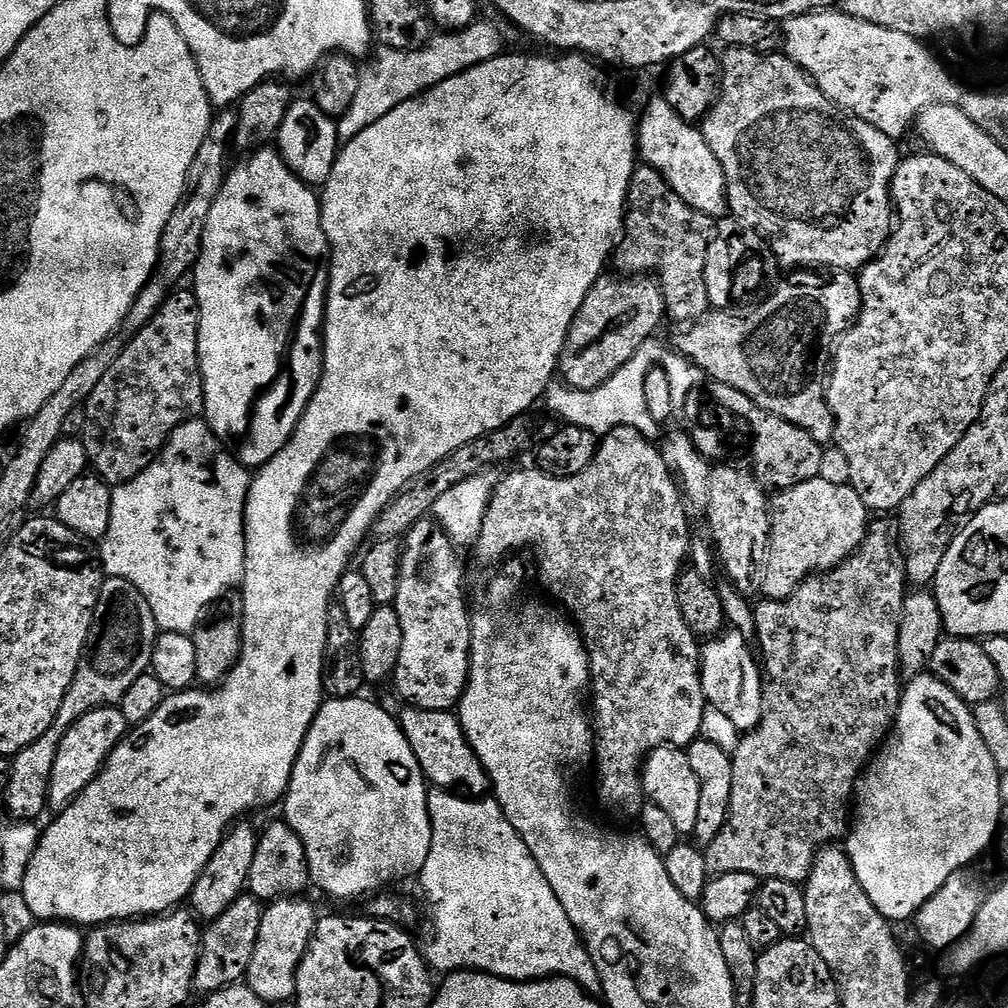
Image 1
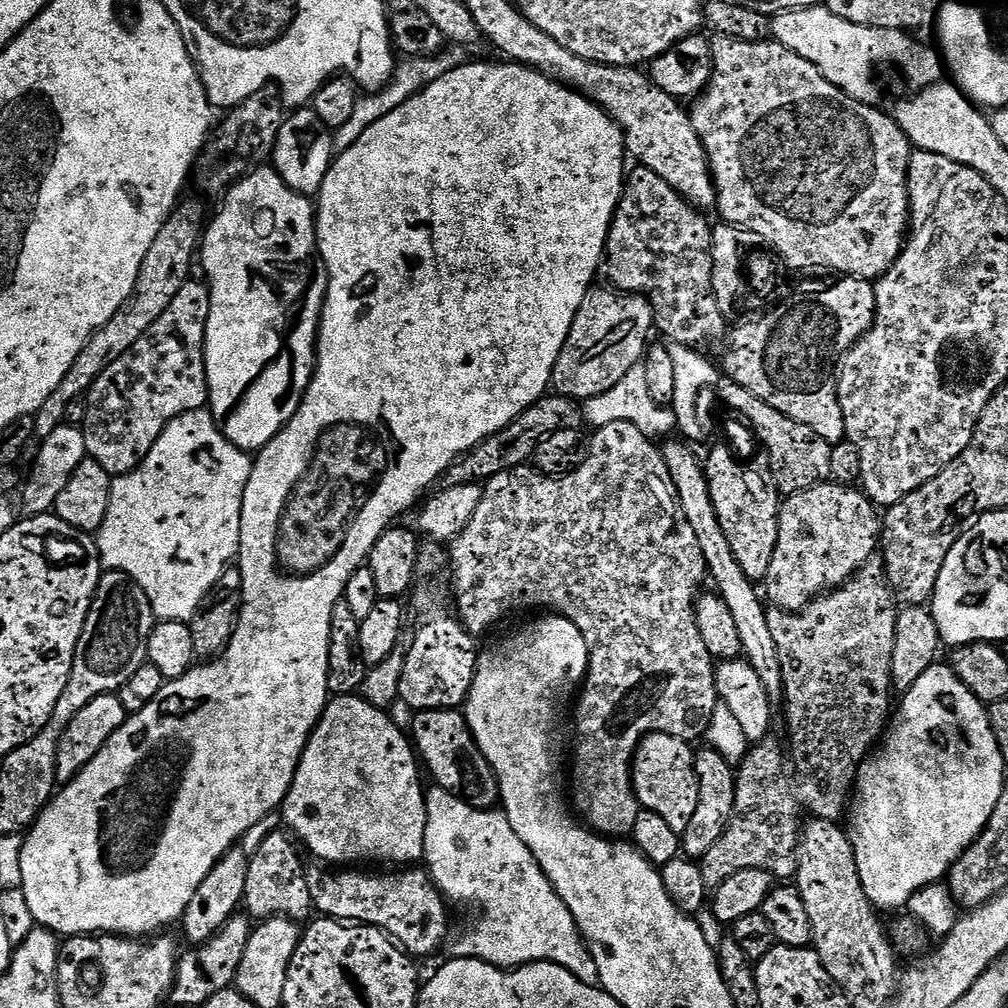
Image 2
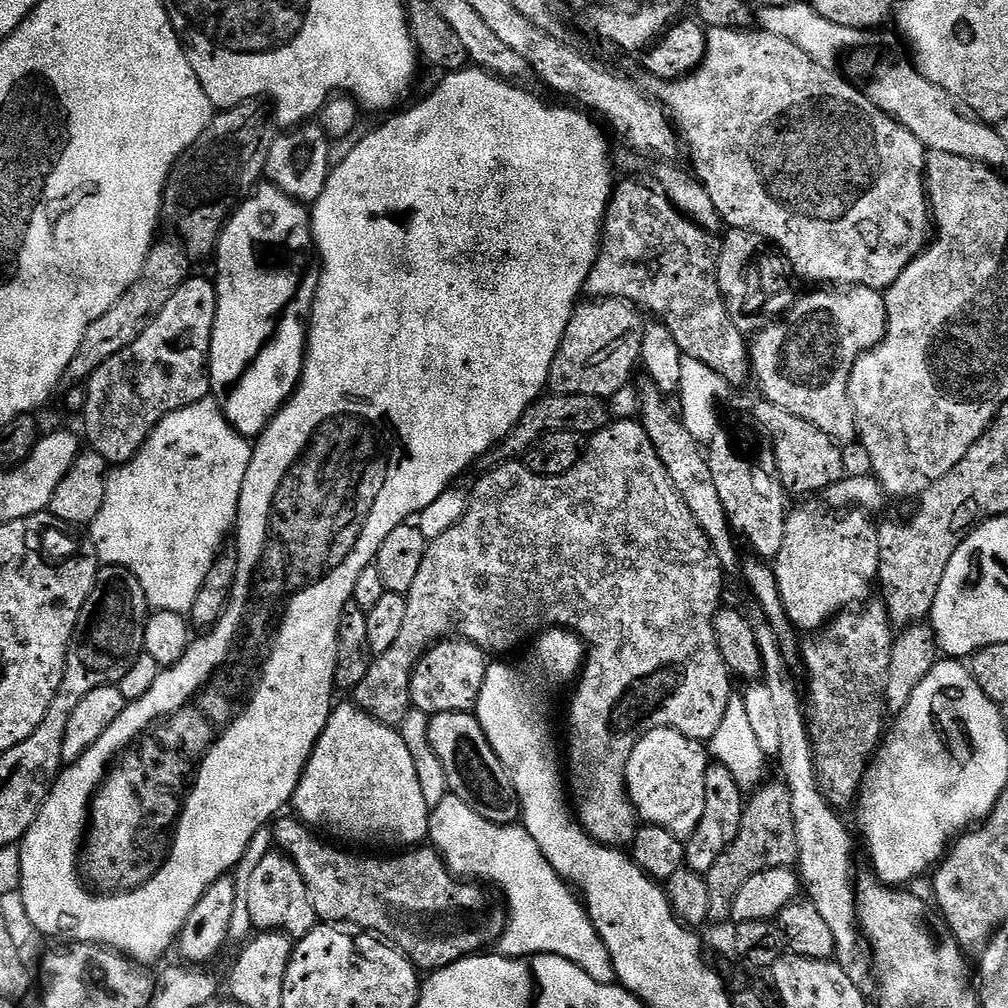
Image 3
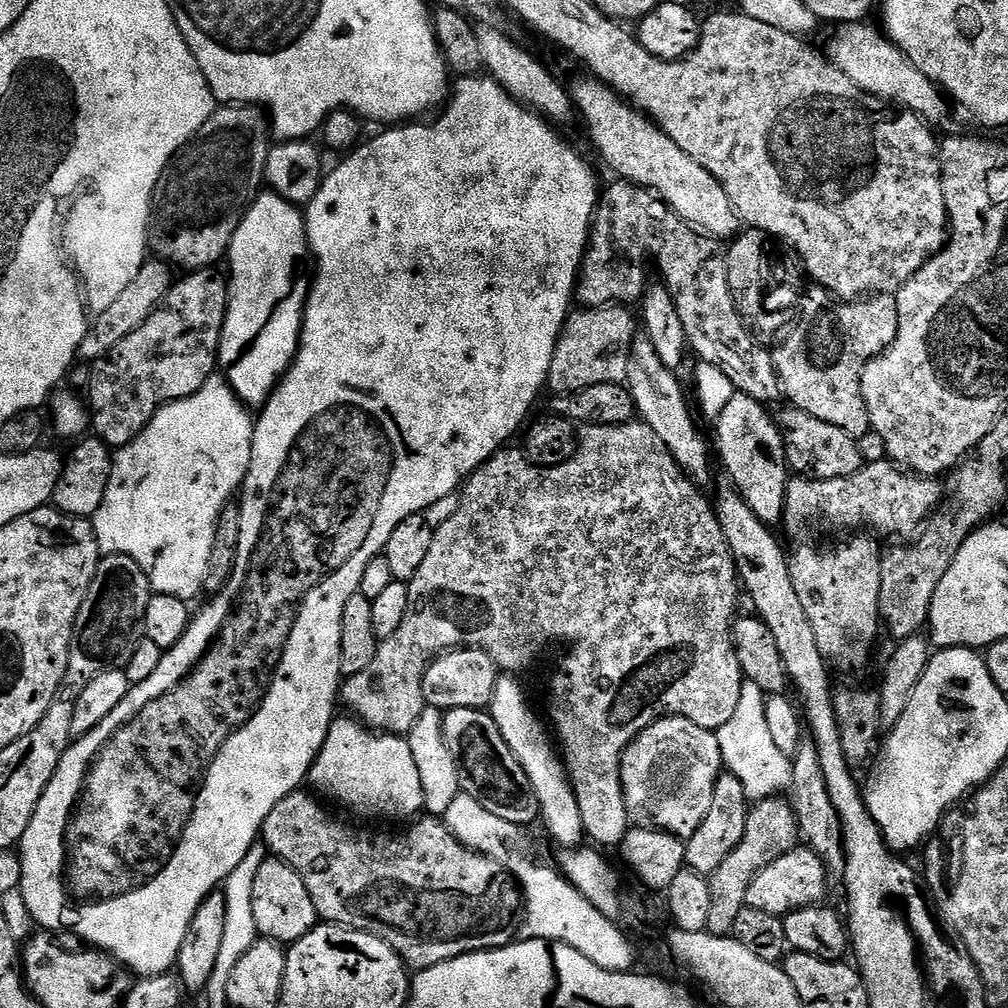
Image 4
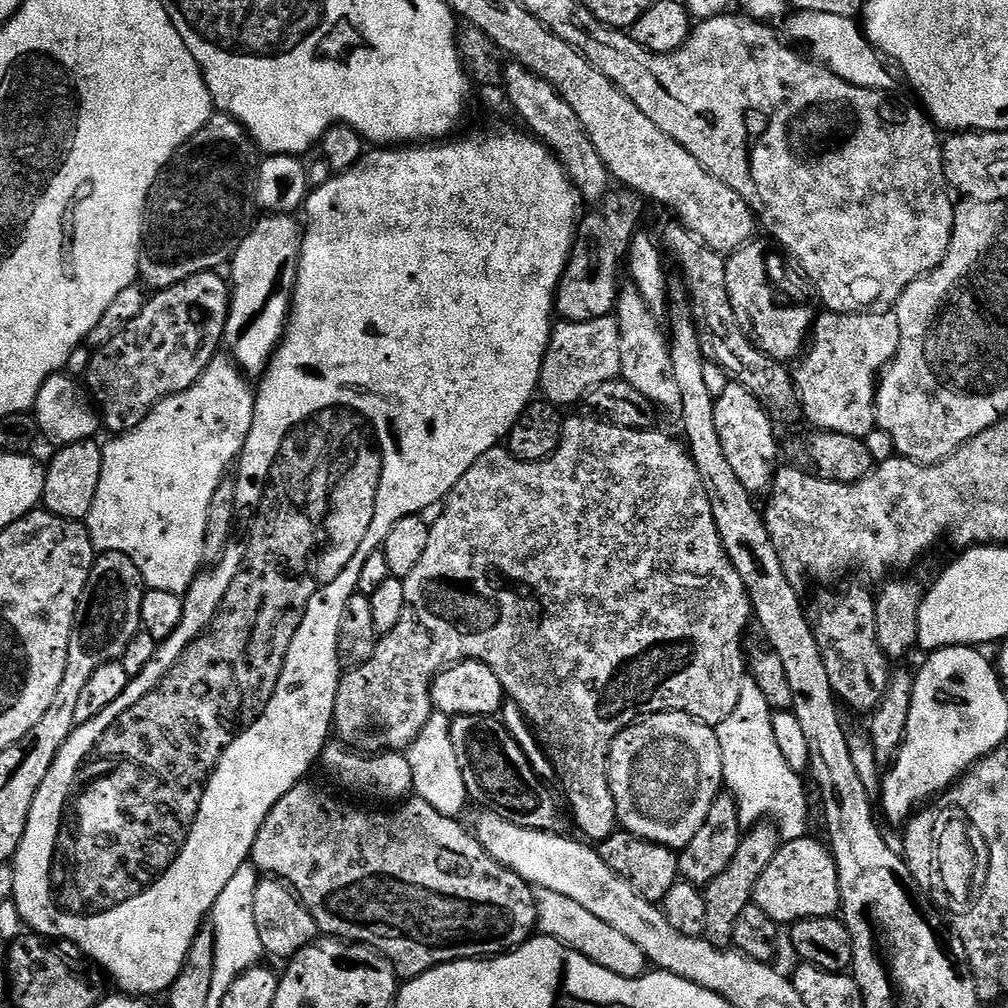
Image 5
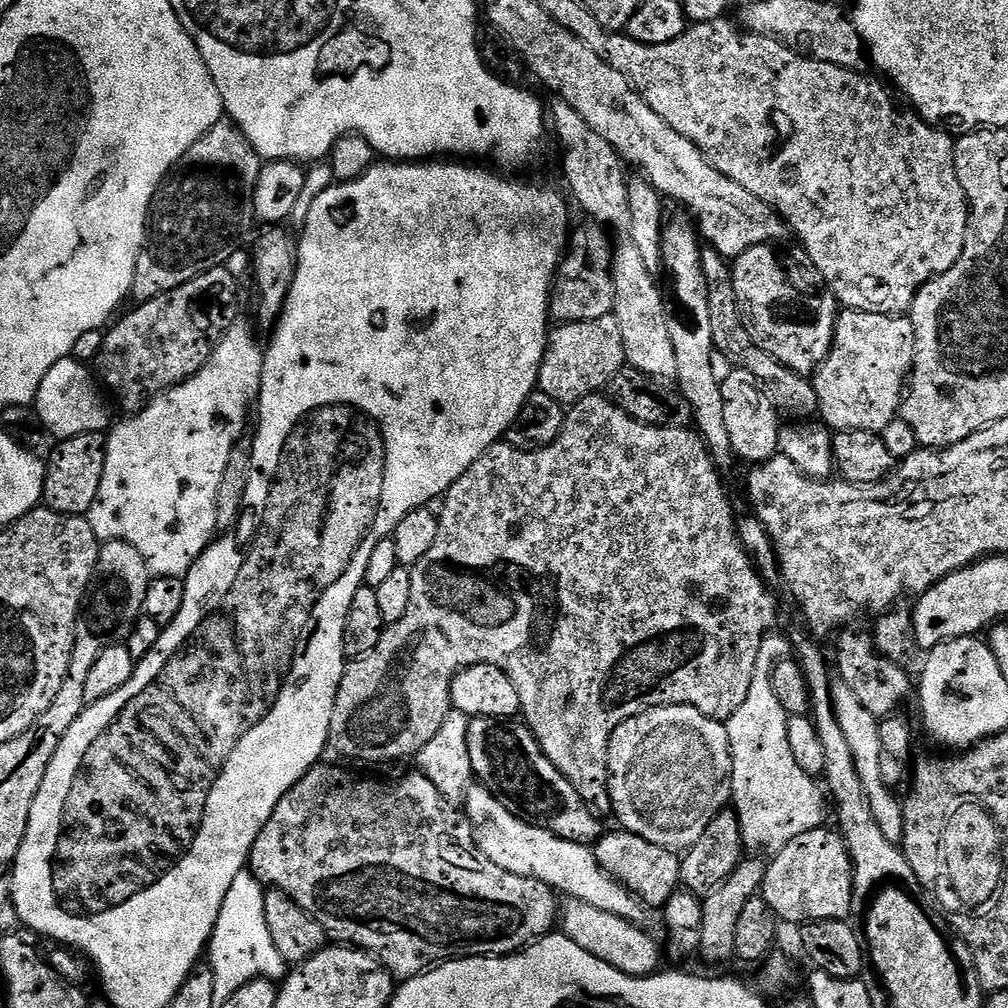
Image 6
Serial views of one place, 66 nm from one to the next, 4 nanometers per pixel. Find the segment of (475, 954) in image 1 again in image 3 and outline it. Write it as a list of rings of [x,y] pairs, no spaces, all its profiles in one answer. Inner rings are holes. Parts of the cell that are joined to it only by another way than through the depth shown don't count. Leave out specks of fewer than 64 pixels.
[[[447,794],[438,802],[436,808],[431,809],[428,817],[428,835],[431,847],[440,853],[453,876],[467,878],[472,882],[489,880],[504,891],[504,896],[508,899],[508,925],[505,928],[503,925],[498,936],[499,955],[527,958],[554,954],[574,962],[579,968],[586,970],[590,978],[605,982],[613,979],[612,959],[588,916],[587,908],[578,899],[577,893],[552,869],[550,862],[546,862],[542,850],[538,850],[538,842],[530,838],[530,834],[523,826],[490,822],[482,818],[482,814],[475,812],[463,795]]]

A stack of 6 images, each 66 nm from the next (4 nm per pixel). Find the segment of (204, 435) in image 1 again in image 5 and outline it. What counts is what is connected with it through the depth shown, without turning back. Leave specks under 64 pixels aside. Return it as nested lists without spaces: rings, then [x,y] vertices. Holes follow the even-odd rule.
[[[217,354],[210,362],[210,366],[206,366],[206,370],[198,378],[198,382],[194,382],[194,386],[190,386],[190,390],[182,390],[178,394],[158,402],[158,406],[154,406],[150,410],[150,414],[134,431],[113,435],[111,437],[112,441],[103,445],[102,478],[98,478],[98,494],[94,494],[94,506],[90,506],[86,527],[97,553],[117,552],[129,556],[134,562],[134,566],[138,566],[145,585],[151,590],[187,593],[188,587],[195,582],[198,573],[201,571],[204,564],[206,514],[210,514],[210,498],[214,498],[214,490],[218,490],[218,486],[229,475],[230,469],[239,461],[240,451],[243,450],[246,438],[250,434],[250,426],[254,418],[256,398],[253,385],[250,386],[247,382],[249,383],[245,373],[237,368],[227,355]]]

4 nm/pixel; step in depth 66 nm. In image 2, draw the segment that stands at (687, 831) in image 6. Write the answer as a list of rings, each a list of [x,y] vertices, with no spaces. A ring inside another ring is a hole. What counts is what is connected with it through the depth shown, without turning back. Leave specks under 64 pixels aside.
[[[651,732],[640,741],[636,748],[636,757],[632,759],[632,785],[640,799],[641,809],[666,818],[666,823],[674,831],[684,833],[686,826],[690,826],[690,818],[694,818],[694,810],[698,810],[698,774],[693,745],[665,732]]]

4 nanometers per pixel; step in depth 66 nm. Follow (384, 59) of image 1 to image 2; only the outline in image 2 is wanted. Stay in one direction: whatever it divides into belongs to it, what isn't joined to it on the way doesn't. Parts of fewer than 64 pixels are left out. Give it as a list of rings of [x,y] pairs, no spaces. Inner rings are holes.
[[[451,45],[446,49],[436,53],[434,56],[414,56],[403,59],[396,67],[392,75],[391,82],[381,90],[373,91],[364,97],[361,97],[360,103],[353,111],[353,117],[346,122],[345,126],[335,129],[332,138],[332,151],[339,154],[350,150],[358,138],[369,129],[378,119],[384,118],[386,114],[397,109],[402,102],[408,101],[414,94],[422,91],[431,82],[437,81],[450,70],[456,69],[460,64],[467,61],[467,49],[463,45]]]

